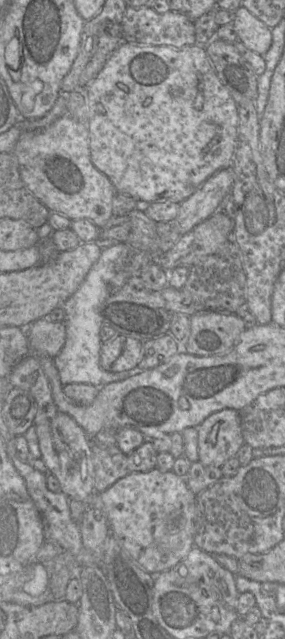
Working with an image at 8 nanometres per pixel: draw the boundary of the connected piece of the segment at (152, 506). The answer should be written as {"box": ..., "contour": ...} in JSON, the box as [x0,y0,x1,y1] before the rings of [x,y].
{"box":[100,468,196,576],"contour":[[[154,468],[147,472],[129,472],[100,493],[104,511],[113,533],[133,560],[153,576],[169,570],[181,562],[194,545],[196,495],[189,489],[184,477],[172,470]]]}

